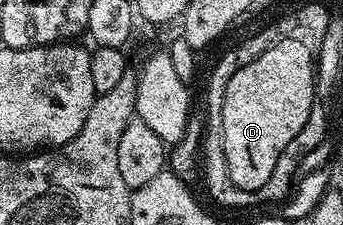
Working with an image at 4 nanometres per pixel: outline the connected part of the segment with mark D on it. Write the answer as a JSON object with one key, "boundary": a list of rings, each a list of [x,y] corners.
{"boundary":[[[287,41],[276,42],[252,63],[239,66],[228,81],[223,100],[223,158],[227,162],[227,174],[236,188],[257,188],[265,184],[283,147],[303,128],[316,101],[314,70],[316,74],[315,55],[303,45]]]}

